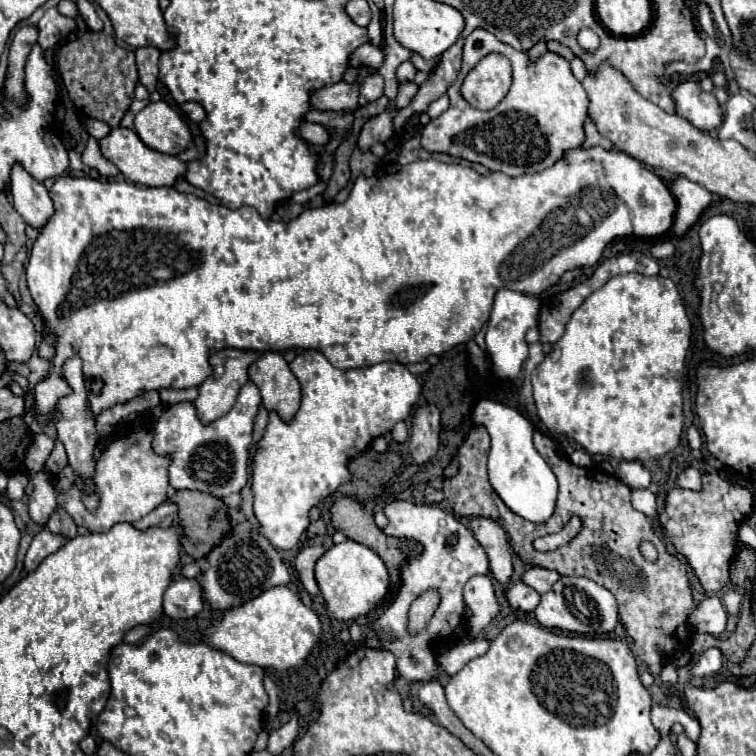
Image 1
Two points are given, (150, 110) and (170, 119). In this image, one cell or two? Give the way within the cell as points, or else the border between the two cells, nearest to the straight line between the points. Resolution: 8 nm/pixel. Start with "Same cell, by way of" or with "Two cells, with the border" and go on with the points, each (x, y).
Same cell, by way of (162, 113)

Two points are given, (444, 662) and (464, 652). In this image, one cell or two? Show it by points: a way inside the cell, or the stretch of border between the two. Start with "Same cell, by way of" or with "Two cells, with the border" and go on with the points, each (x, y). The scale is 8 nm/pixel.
Same cell, by way of (456, 658)

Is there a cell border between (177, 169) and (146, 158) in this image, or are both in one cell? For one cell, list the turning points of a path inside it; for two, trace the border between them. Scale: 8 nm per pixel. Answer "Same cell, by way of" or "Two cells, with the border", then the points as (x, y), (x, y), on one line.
Same cell, by way of (161, 164)

